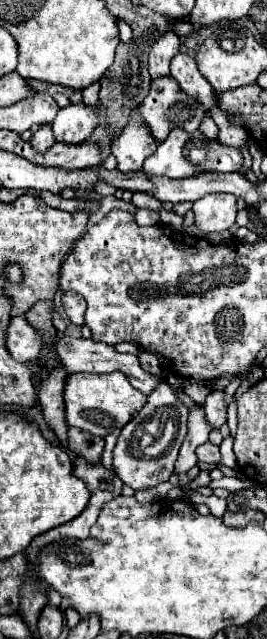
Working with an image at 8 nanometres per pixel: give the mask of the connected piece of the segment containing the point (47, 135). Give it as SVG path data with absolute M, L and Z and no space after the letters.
M42 125L32 137L30 137L30 145L36 153L46 153L52 145L56 143L54 135L52 135L52 125Z

